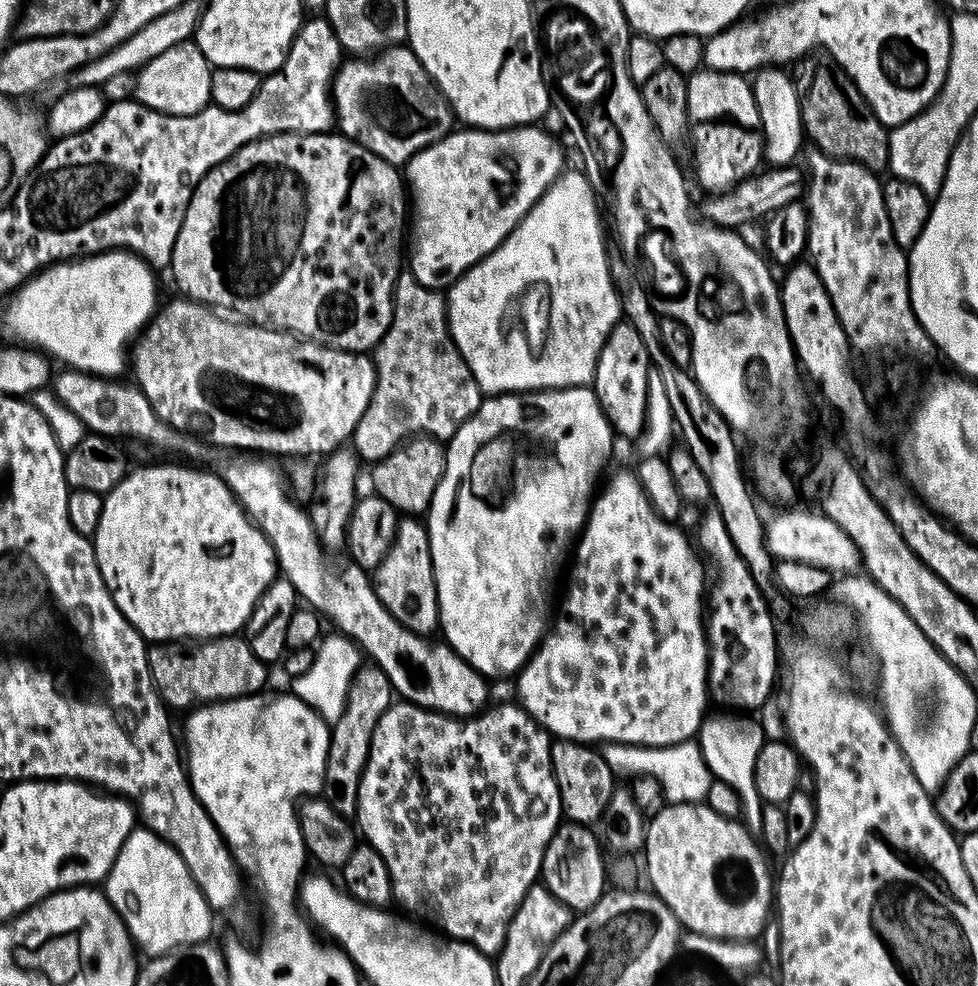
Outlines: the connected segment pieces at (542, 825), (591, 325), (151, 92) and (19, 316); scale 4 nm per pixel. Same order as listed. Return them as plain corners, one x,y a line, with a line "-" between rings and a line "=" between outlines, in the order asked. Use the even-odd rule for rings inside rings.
409,702
392,703
387,711
381,714
376,729
372,731
372,745
368,747
368,761
358,786
358,802
354,817
359,835
371,848
378,850
378,854
386,862
386,870
392,883
392,900
400,903
409,912
409,917
417,916
412,917
417,921
429,920
433,924
431,927
441,928
436,930
445,937
463,940
465,944
472,944
479,952
485,954
499,953
503,949
509,927
520,903
524,900
524,895
540,880
544,851
562,823
560,792
552,770
552,744
549,733
541,728
523,707
513,704
504,704
493,712
481,711
471,718
457,718
=
576,188
576,192
564,192
564,196
548,196
548,204
552,204
552,212
548,212
548,216
544,216
544,208
540,208
540,212
536,212
536,220
532,220
532,224
519,224
512,231
507,238
500,243
497,248
494,249
491,256
486,256
484,259
479,260
478,263
473,267
468,269
455,284
451,285
446,292
446,303
448,305
448,328
452,331
452,341
458,346
458,350
463,354
465,360
468,361
470,370
474,374
474,378
479,382
481,389
488,394
521,394
520,392
532,392
535,388
540,388
539,390
559,390
561,388
571,388
573,386
588,386
593,383
596,374
596,359
600,356
600,351
604,348
604,343
608,341
608,335
612,333
612,329
616,327
617,324
621,323
622,320
622,309
621,309
621,295
617,291
616,284
612,280
611,270
609,268
609,249
604,249
604,232
600,229
600,216
596,213
596,199
594,192
584,192
584,188
-
558,232
584,232
584,282
578,282
574,278
574,274
568,274
568,264
564,264
564,260
560,262
562,258
562,252
556,248
560,244
560,240
552,240
554,234
=
195,43
176,44
170,50
158,54
158,58
146,62
144,67
135,73
134,99
139,104
165,112
168,116
198,114
203,108
209,107
212,99
213,71
213,65
208,63
=
127,250
102,252
94,256
61,262
27,281
8,301
4,322
25,345
58,359
72,370
97,377
116,378
126,368
124,347
131,345
148,327
158,311
156,304
156,280
153,269
139,256

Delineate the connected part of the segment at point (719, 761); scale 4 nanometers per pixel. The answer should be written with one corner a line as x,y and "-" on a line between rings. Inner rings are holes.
748,714
709,715
701,724
698,733
700,753
708,763
708,771
717,781
736,791
740,799
742,823
749,832
759,834
762,830
762,810
764,804
756,789
756,763
762,746
766,743
764,726
759,719
751,720
-
744,815
744,816
743,816

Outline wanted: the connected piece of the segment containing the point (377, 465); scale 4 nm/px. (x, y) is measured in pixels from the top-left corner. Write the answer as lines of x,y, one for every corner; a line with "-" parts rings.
416,438
401,444
389,456
384,456
371,465
371,491
390,502
390,506
394,506
397,513
427,513
428,507
432,505
434,490
438,490
438,482
444,473
445,451
445,445
436,438

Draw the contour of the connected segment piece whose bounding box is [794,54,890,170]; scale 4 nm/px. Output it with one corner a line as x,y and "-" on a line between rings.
809,54
795,65
794,83
800,107
800,122
803,131
817,144
819,151
840,162
851,162
861,169
885,168
888,163
889,129
872,112
872,107
859,94
854,100
840,100
828,92
854,90
855,82
850,77
834,78
828,68
816,66
816,54

